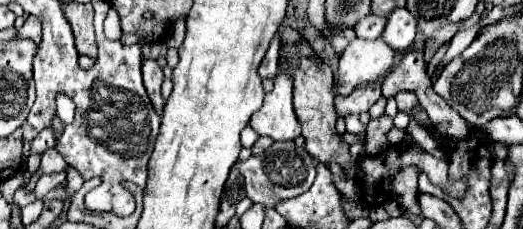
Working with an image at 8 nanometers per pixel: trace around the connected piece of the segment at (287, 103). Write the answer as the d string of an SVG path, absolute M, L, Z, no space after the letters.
M289 75L275 77L275 89L265 95L263 107L249 121L259 135L269 135L273 141L295 141L301 135L301 125L293 113L291 89L293 79Z

